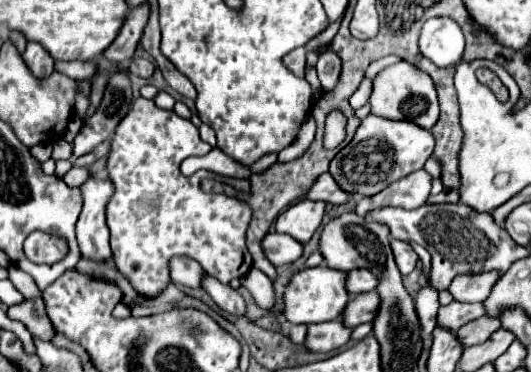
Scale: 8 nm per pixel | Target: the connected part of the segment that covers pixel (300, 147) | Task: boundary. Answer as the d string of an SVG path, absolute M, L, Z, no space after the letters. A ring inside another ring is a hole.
M307 115L307 119L303 121L303 125L301 125L297 137L295 137L295 141L293 141L289 147L285 147L285 149L279 153L279 157L281 157L283 161L299 159L299 157L309 149L309 145L313 143L313 139L315 139L315 123L313 123L313 117Z

